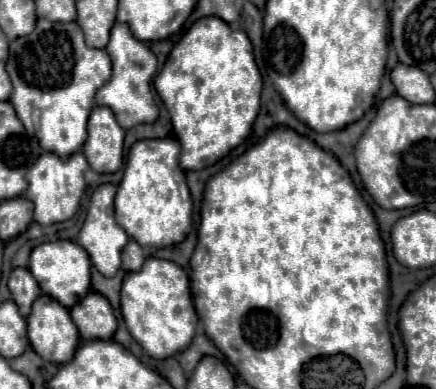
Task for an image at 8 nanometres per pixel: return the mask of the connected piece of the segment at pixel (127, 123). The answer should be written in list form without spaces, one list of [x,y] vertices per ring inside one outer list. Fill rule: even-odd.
[[[116,22],[110,30],[110,42],[106,46],[106,52],[112,60],[112,78],[102,88],[98,88],[96,104],[112,108],[122,128],[132,128],[140,122],[154,122],[158,118],[158,108],[152,96],[152,78],[156,74],[158,64],[152,50],[132,36],[128,24]]]

